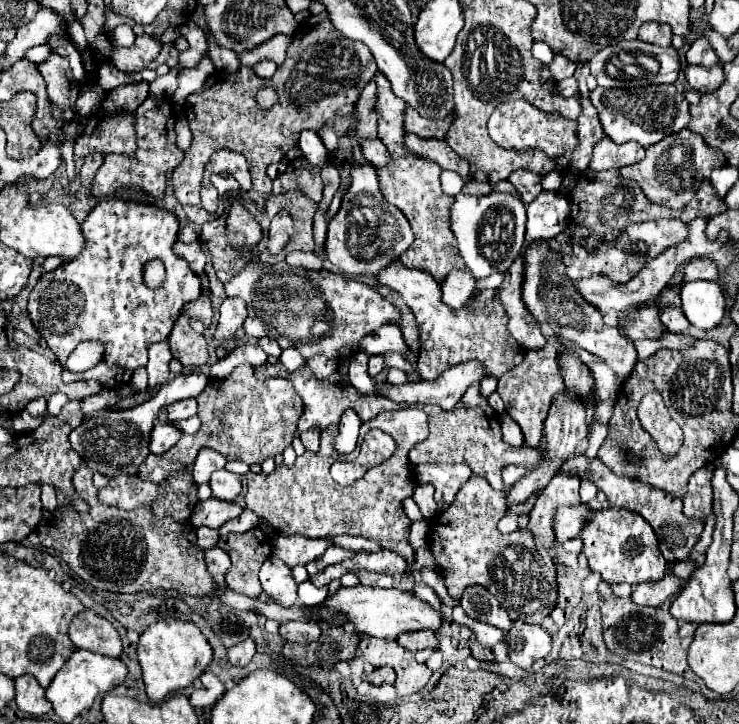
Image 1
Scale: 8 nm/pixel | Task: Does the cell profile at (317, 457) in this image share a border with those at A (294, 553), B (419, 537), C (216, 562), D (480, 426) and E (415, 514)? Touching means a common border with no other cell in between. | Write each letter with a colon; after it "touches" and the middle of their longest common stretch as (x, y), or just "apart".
A: touches (303, 536)
B: touches (409, 538)
C: apart
D: touches (428, 421)
E: touches (402, 505)

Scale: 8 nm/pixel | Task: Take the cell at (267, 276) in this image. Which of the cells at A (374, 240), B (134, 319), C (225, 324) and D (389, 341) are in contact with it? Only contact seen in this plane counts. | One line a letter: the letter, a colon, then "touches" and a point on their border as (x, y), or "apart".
A: touches (341, 273)
B: apart
C: touches (245, 306)
D: touches (375, 331)

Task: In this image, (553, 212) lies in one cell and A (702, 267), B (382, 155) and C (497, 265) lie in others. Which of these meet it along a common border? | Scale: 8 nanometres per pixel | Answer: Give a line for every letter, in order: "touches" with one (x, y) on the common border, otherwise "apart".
A: apart
B: apart
C: touches (525, 224)

